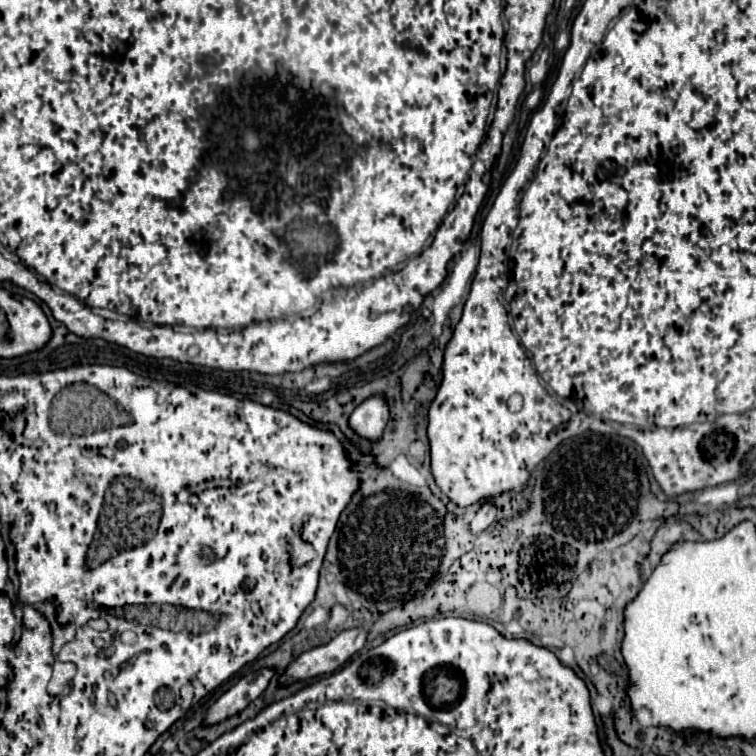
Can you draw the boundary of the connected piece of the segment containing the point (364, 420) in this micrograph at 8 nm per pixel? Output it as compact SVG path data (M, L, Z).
M380 395L370 397L350 415L350 429L368 441L378 441L388 423L388 415L386 401Z

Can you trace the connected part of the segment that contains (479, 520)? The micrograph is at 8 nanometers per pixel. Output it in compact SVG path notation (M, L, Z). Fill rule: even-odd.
M484 503L484 505L480 507L480 511L476 513L474 521L470 523L470 531L472 531L472 533L480 533L480 531L488 529L488 527L492 525L494 517L496 517L496 507L494 507L492 503Z

